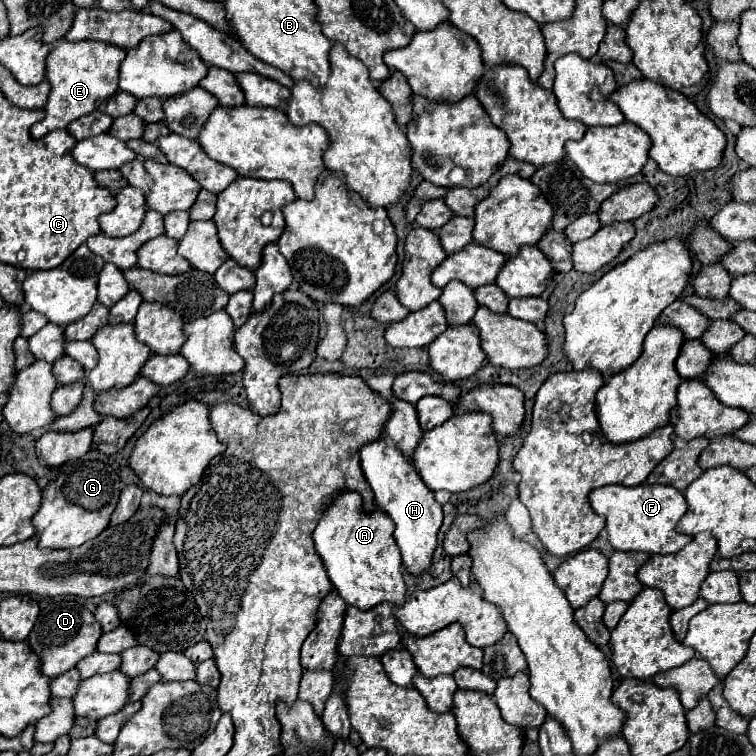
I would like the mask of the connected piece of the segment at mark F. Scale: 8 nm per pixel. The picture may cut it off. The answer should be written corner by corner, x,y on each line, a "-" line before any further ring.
640,484
640,486
602,486
590,492
590,504
592,510
598,516
606,518
606,530
608,530
608,542
614,546
614,550
636,550
636,552
648,552
648,554
674,554
682,550
686,544
690,544
692,536
688,534
678,534
674,530
676,522
684,516
686,512
686,500
684,494
678,492
672,486
662,486
662,484

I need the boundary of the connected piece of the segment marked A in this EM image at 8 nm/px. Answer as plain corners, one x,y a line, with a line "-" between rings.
358,492
336,496
320,518
312,540
332,586
348,606
368,610
382,602
392,602
396,606
404,604
406,586
402,580
402,558
392,532
394,522
390,516
384,514
382,508
366,510

